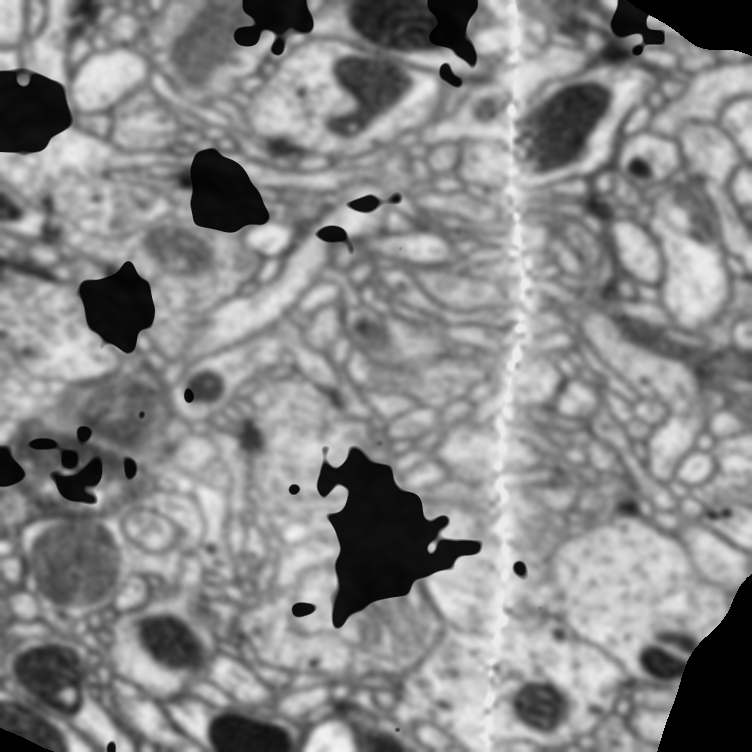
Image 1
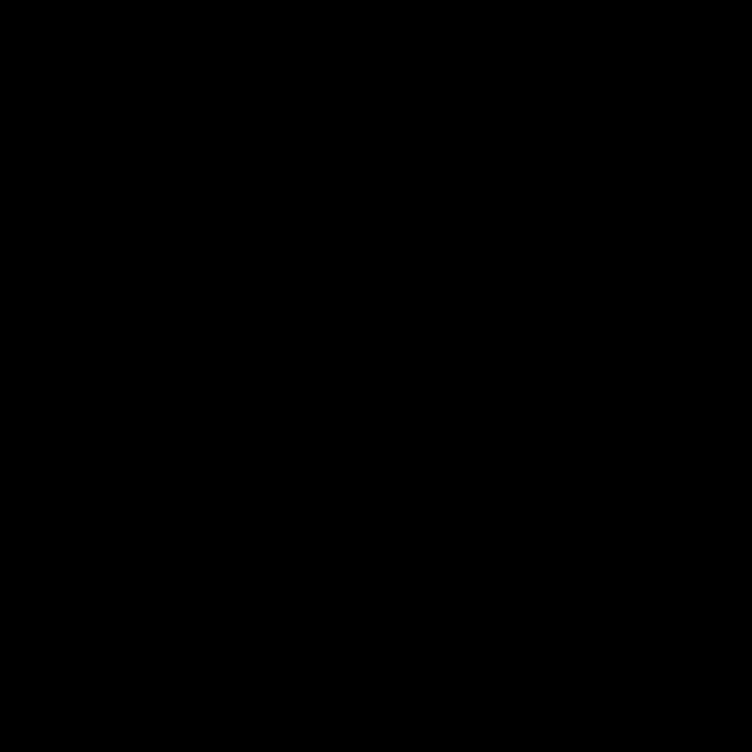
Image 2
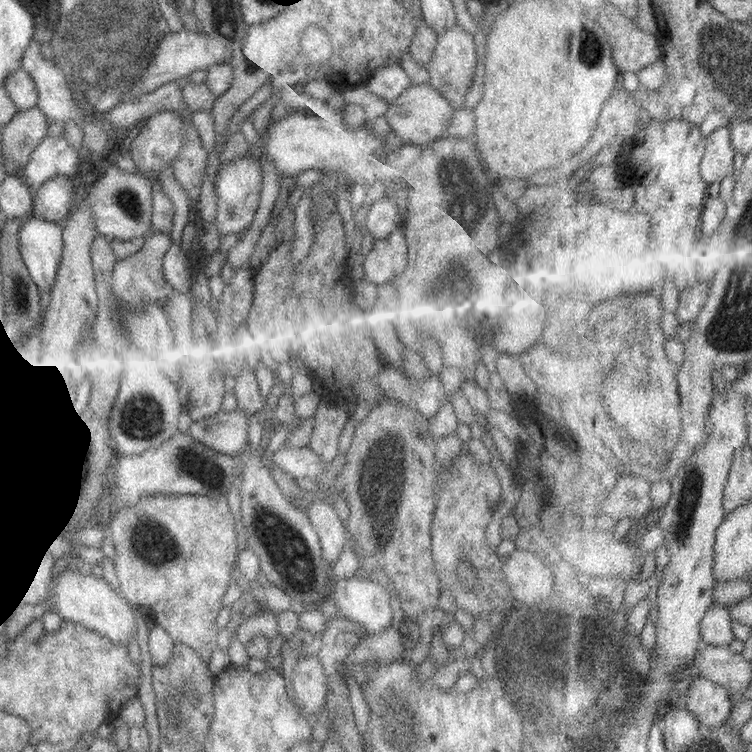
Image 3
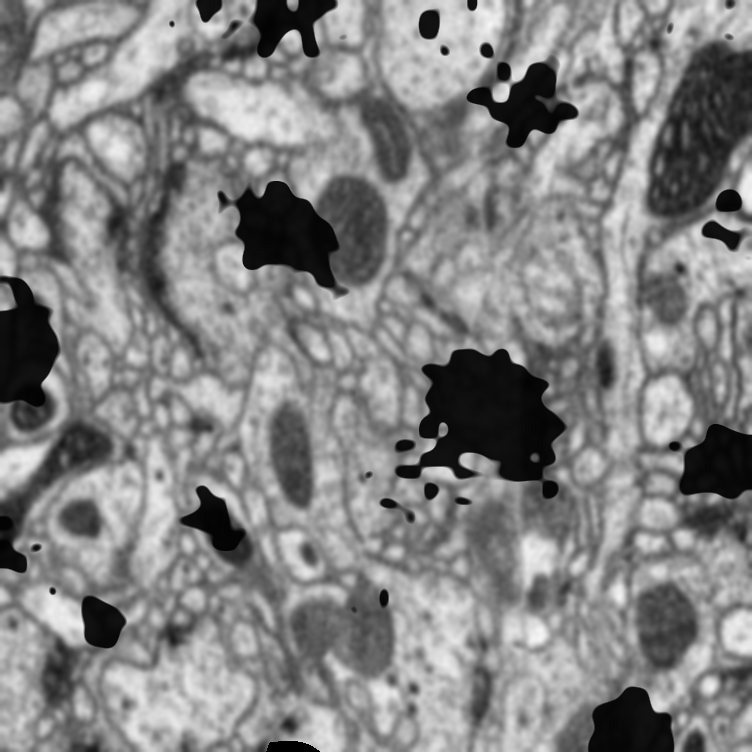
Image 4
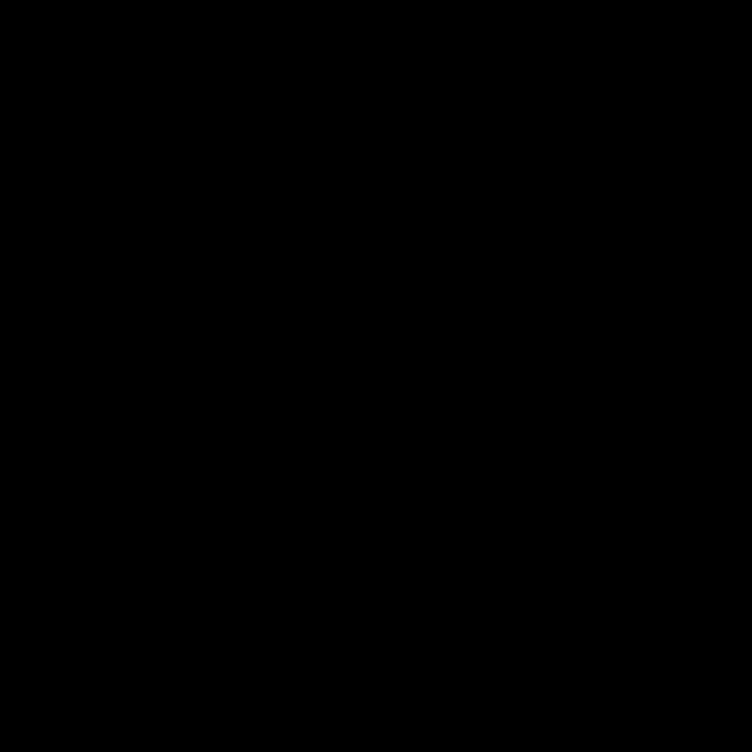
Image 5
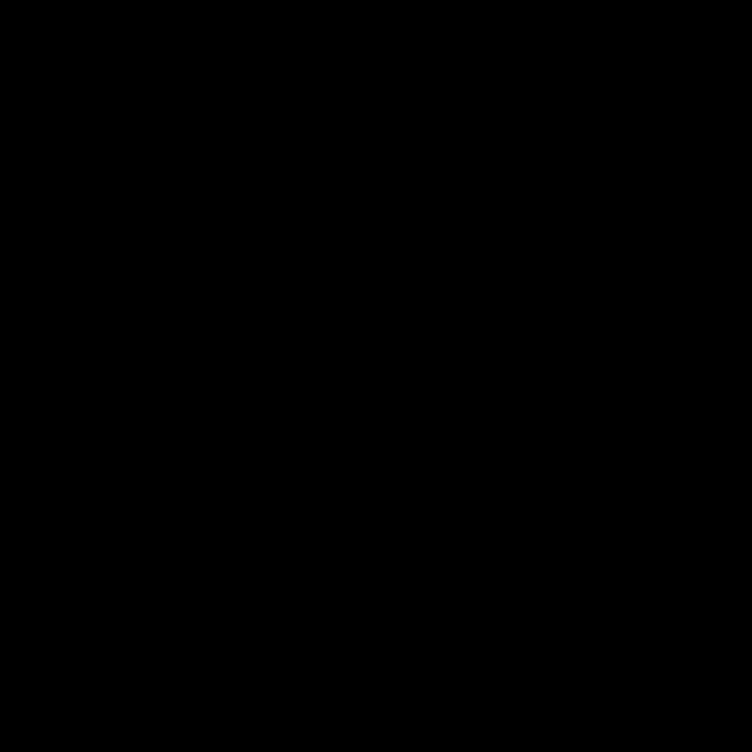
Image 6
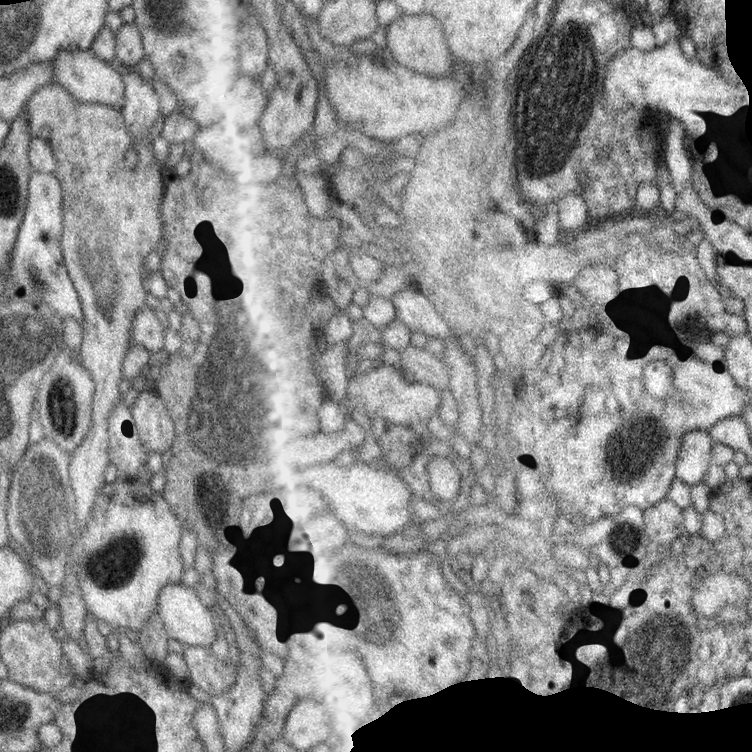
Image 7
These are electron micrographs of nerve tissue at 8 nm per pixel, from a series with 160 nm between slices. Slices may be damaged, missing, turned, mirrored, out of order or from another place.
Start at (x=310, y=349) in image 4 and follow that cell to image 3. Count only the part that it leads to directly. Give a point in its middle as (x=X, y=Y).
(x=426, y=397)

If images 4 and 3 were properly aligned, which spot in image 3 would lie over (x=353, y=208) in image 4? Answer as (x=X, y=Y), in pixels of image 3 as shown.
(x=457, y=276)

